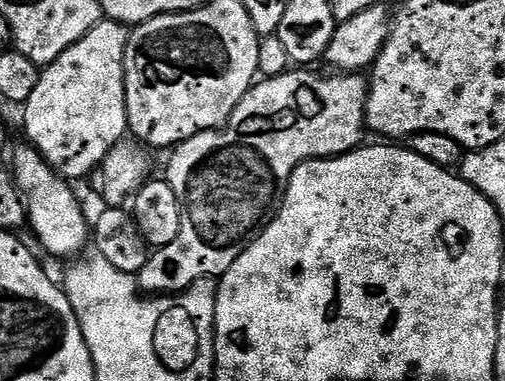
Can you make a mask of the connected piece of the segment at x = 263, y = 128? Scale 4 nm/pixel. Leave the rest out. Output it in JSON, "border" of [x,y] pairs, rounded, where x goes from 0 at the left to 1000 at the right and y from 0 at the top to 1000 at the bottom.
{"border":[[[574,181],[541,207],[519,205],[493,231],[440,333],[394,349],[341,388],[331,478],[347,496],[347,517],[354,517],[354,622],[339,643],[309,651],[291,696],[267,724],[273,756],[289,777],[347,774],[386,738],[446,722],[505,619],[537,591],[556,543],[576,454],[592,433],[612,417],[657,417],[717,383],[721,365],[715,362],[727,354],[723,278],[731,210],[715,192],[650,194],[626,197],[620,181]]]}

